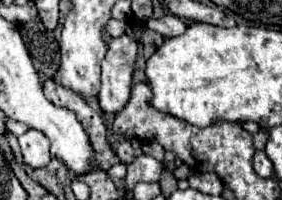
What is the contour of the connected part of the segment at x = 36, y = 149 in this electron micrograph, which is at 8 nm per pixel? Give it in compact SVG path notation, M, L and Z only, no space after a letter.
M29 129L25 135L19 137L19 147L23 153L23 161L29 167L47 167L51 161L51 151L49 151L49 139L37 131Z

